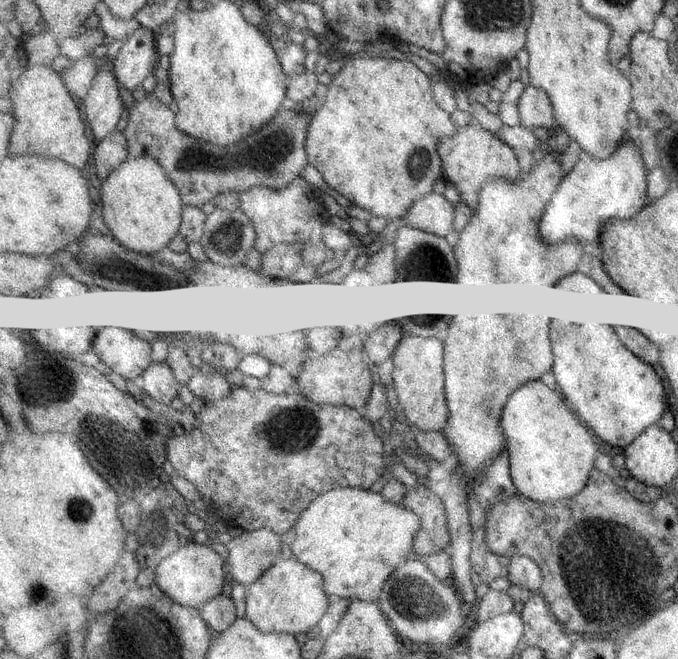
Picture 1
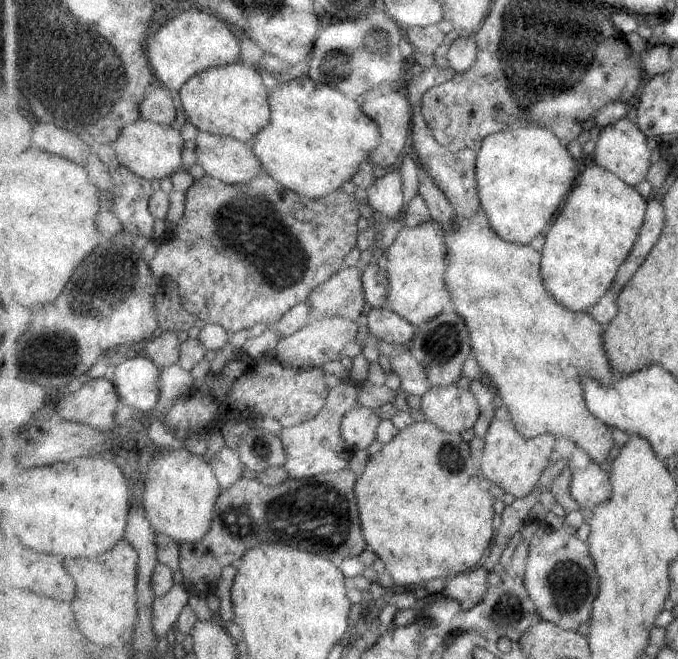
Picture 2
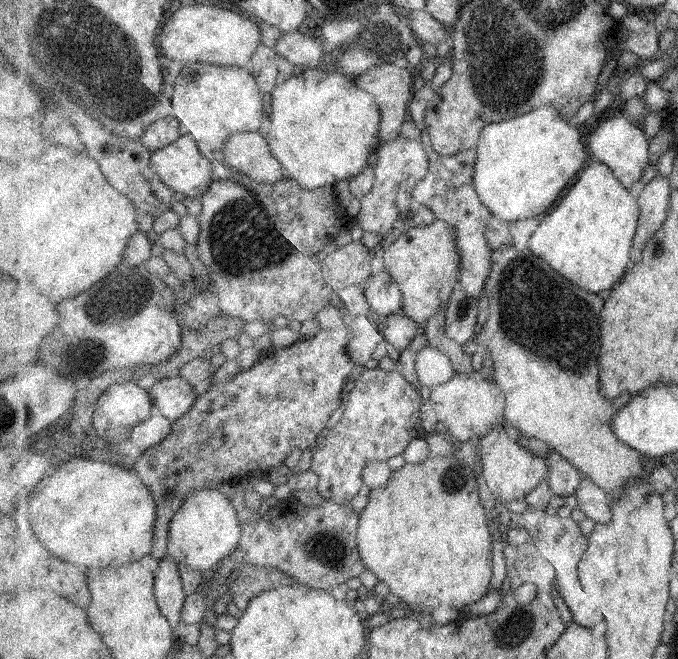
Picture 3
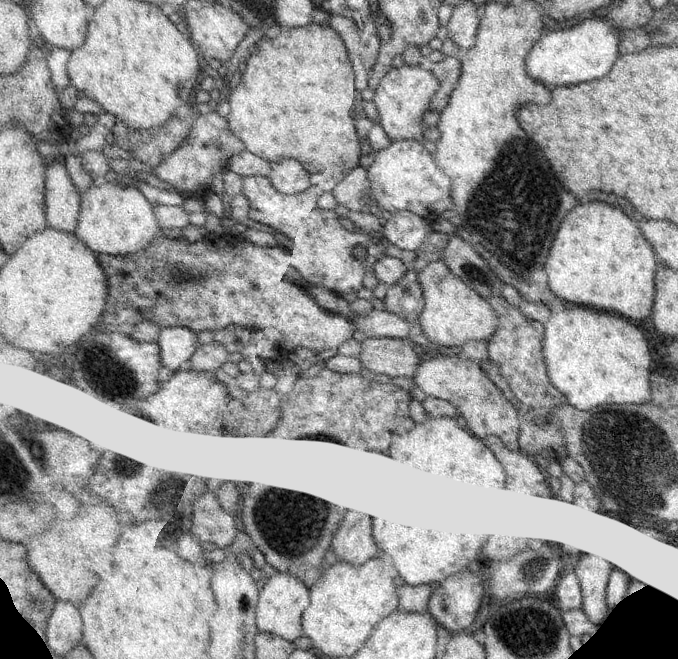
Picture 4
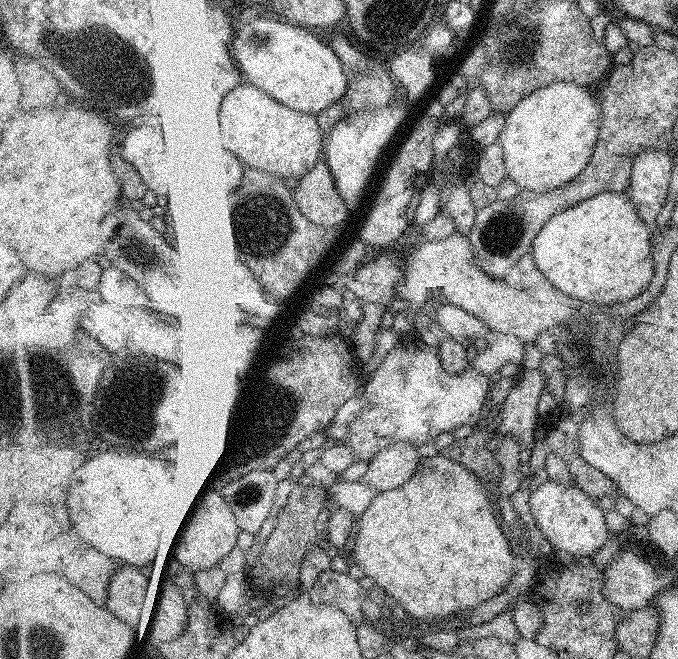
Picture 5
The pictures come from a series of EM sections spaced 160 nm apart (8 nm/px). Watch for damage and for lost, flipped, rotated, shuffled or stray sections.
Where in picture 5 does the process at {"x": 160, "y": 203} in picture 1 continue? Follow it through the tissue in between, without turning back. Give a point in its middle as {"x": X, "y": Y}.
{"x": 204, "y": 530}

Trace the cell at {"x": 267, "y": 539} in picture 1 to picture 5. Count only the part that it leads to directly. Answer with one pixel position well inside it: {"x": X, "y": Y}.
{"x": 318, "y": 197}

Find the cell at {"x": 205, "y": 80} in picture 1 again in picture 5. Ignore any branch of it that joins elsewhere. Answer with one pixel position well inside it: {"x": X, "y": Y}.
{"x": 307, "y": 658}

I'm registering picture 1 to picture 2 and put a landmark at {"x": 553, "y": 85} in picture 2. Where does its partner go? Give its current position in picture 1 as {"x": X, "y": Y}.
{"x": 607, "y": 534}

